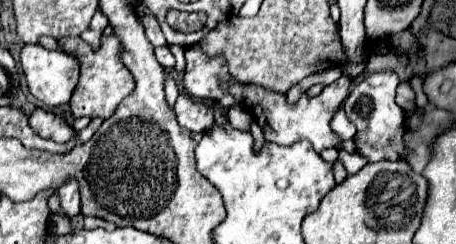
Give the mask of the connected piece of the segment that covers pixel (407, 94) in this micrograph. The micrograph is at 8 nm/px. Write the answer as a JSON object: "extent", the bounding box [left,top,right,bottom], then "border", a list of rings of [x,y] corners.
{"extent":[396,82,416,110],"border":[[[400,82],[398,94],[396,94],[396,104],[398,104],[402,110],[410,110],[410,108],[416,106],[416,104],[414,104],[414,98],[416,98],[416,94],[414,94],[410,82]]]}

